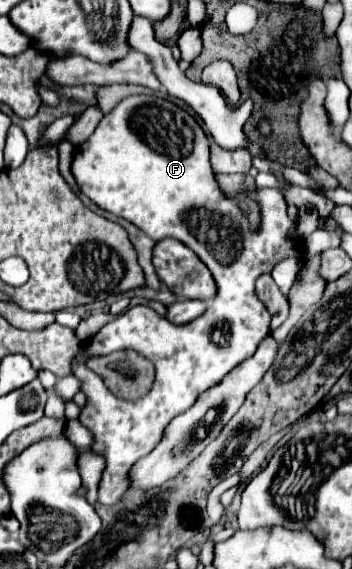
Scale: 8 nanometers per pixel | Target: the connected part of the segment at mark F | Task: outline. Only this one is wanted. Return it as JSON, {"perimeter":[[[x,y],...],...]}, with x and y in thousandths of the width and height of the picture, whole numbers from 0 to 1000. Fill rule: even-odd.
{"perimeter":[[[440,165],[349,172],[321,190],[321,197],[293,204],[276,228],[259,236],[259,246],[247,246],[241,257],[230,257],[224,267],[213,267],[202,302],[213,309],[224,334],[281,366],[384,394],[440,425],[463,418],[497,418],[520,425],[531,436],[543,436],[565,450],[565,457],[594,471],[616,499],[616,517],[594,527],[588,545],[537,569],[497,573],[480,562],[446,555],[423,538],[378,538],[349,552],[338,552],[321,566],[298,569],[287,583],[276,583],[276,591],[253,598],[247,608],[259,622],[276,626],[315,622],[349,612],[378,612],[384,619],[401,619],[412,629],[423,629],[440,643],[440,671],[412,696],[378,707],[315,696],[281,657],[270,657],[241,643],[207,647],[207,657],[230,668],[230,689],[247,696],[247,707],[224,728],[224,742],[264,759],[259,791],[298,805],[298,826],[281,847],[281,882],[293,889],[327,889],[372,858],[366,826],[435,784],[452,780],[469,749],[497,731],[537,721],[577,685],[616,675],[656,647],[719,626],[736,601],[764,587],[764,562],[770,562],[759,541],[724,520],[724,492],[747,478],[770,478],[776,467],[804,453],[821,450],[861,453],[861,439],[849,425],[821,422],[815,415],[821,404],[832,401],[832,390],[815,380],[815,355],[787,334],[730,334],[730,341],[719,341],[741,359],[741,404],[736,408],[707,404],[696,380],[668,362],[668,355],[634,348],[616,330],[616,320],[605,313],[605,295],[594,288],[594,250],[582,232],[571,228],[571,221],[554,214],[548,204],[537,204],[526,193],[514,193],[503,183],[480,179],[474,172],[452,172]]]}

